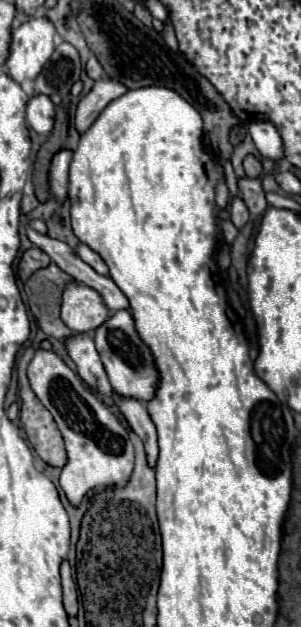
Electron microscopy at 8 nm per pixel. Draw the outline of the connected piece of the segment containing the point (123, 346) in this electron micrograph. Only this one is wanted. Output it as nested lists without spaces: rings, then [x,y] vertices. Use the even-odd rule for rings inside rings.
[[[120,309],[112,313],[96,331],[94,331],[94,343],[96,351],[100,353],[100,359],[104,363],[104,369],[108,373],[108,379],[112,383],[112,389],[120,395],[134,397],[140,401],[150,401],[154,397],[156,385],[158,385],[158,371],[154,367],[154,357],[150,355],[150,349],[142,343],[134,329],[134,319],[130,311]]]

